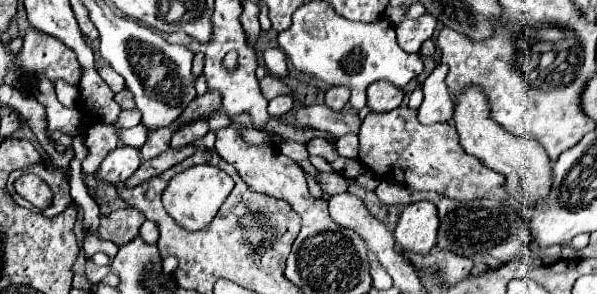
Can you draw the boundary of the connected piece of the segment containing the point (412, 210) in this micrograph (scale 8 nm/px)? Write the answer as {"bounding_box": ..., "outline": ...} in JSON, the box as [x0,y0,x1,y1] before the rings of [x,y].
{"bounding_box":[394,201,438,253],"outline":[[[428,201],[408,205],[396,225],[394,239],[404,251],[412,253],[430,253],[436,245],[438,233],[438,213],[436,207]]]}

